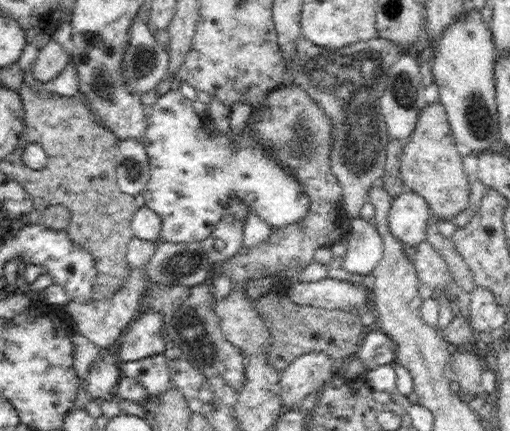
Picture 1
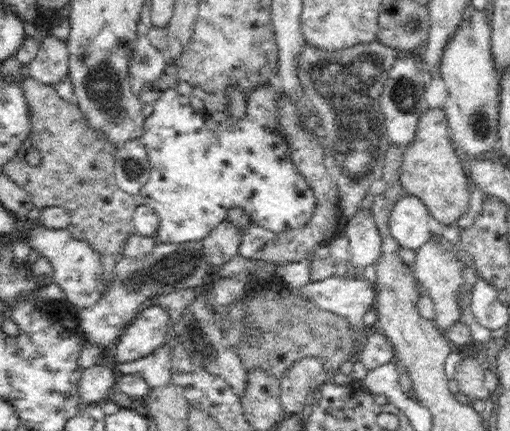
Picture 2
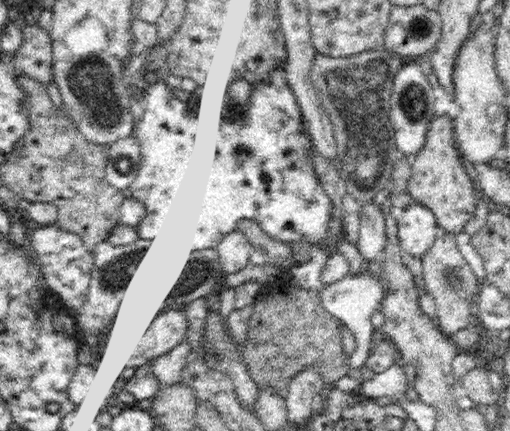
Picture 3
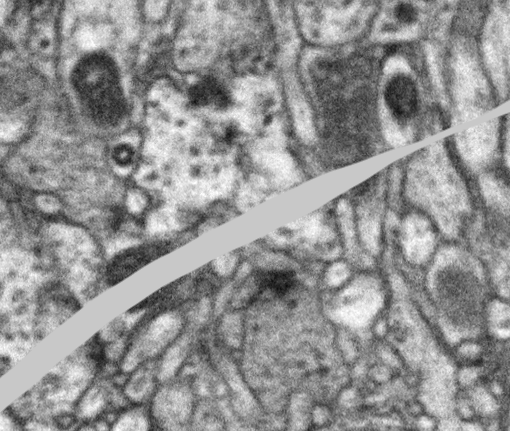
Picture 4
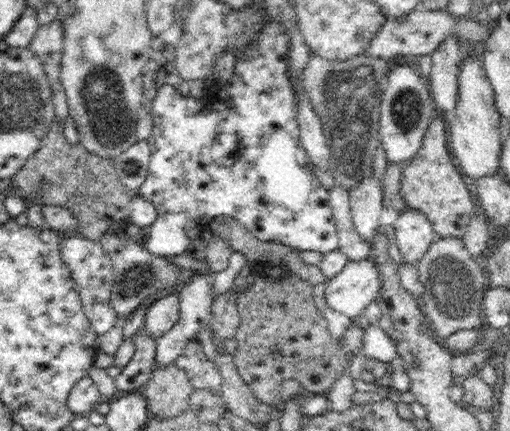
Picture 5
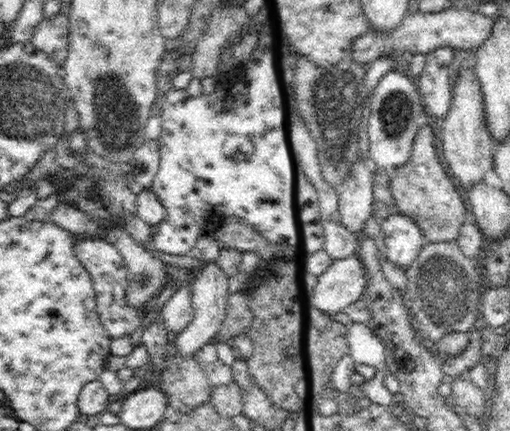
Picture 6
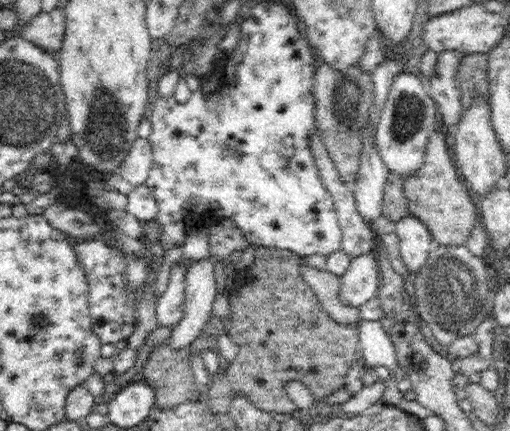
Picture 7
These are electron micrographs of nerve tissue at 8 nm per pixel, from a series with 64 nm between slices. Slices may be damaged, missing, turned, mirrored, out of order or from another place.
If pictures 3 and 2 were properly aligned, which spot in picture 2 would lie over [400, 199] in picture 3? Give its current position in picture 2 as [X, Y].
[392, 195]

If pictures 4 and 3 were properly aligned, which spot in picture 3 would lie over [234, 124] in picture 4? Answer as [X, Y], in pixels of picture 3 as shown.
[253, 141]

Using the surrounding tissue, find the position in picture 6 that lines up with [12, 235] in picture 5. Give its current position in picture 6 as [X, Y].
[19, 235]

